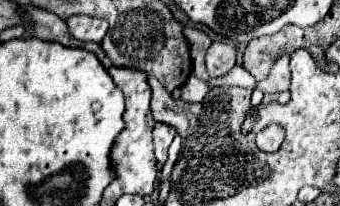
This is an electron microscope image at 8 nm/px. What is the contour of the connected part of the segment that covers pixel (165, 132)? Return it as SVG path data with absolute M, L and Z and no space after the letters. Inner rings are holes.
M162 122L154 124L154 154L160 162L166 162L168 146L172 144L174 136L176 136L176 130L172 126L162 124Z

